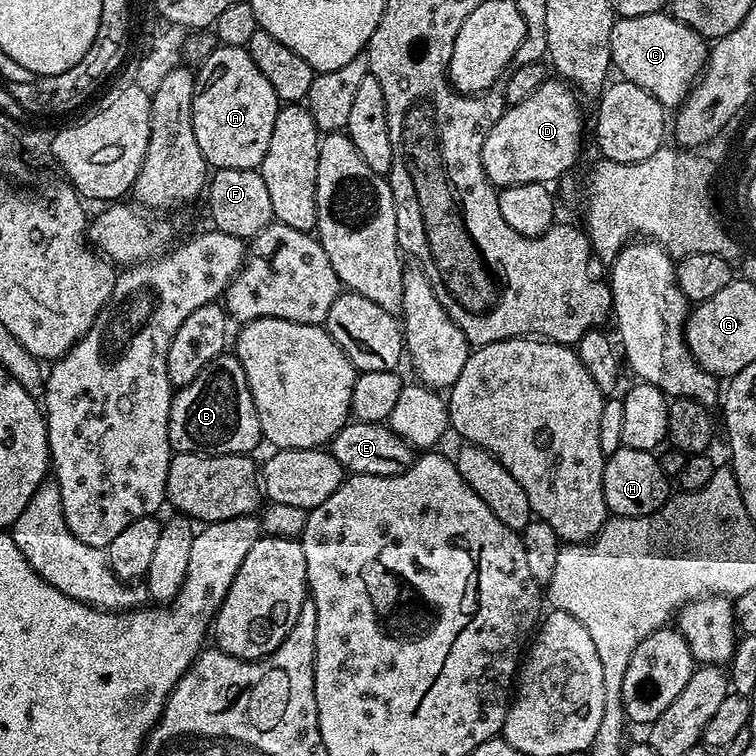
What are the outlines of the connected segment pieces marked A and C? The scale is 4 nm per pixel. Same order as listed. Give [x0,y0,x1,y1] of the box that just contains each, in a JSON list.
[[192,47,282,169],[610,11,709,110]]

